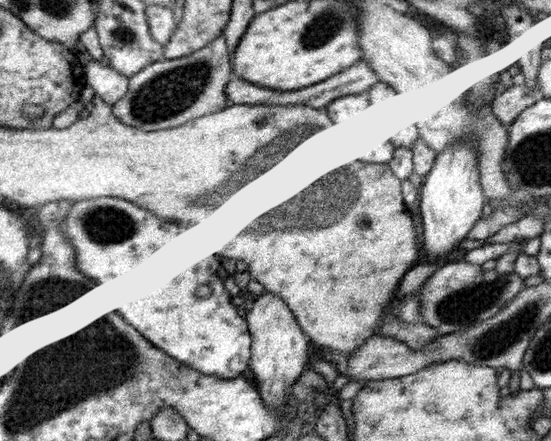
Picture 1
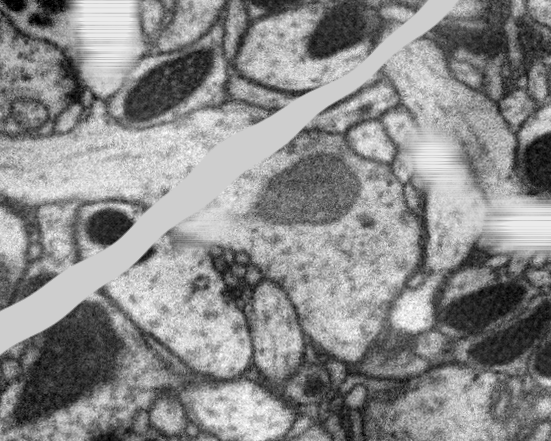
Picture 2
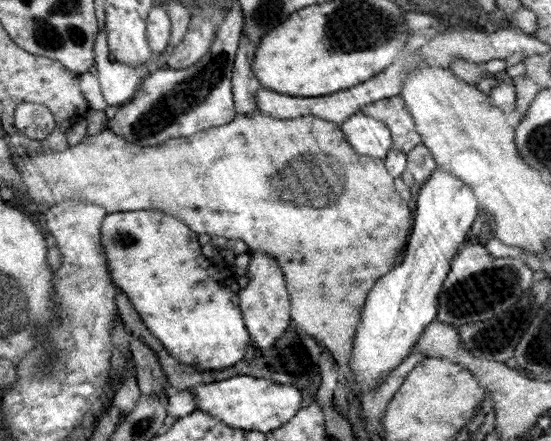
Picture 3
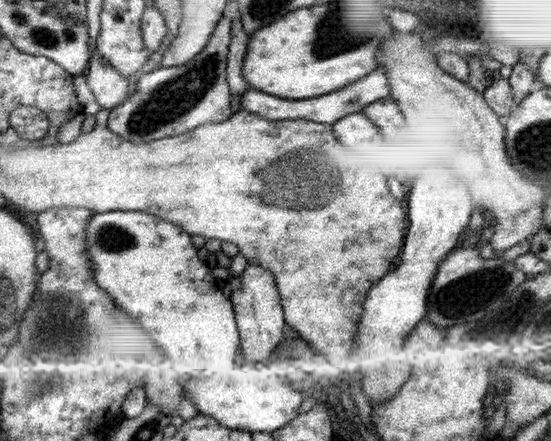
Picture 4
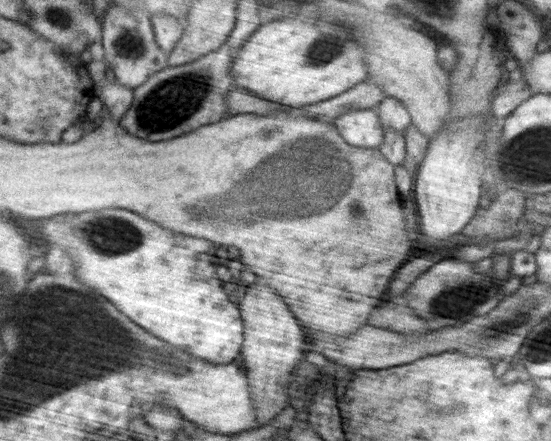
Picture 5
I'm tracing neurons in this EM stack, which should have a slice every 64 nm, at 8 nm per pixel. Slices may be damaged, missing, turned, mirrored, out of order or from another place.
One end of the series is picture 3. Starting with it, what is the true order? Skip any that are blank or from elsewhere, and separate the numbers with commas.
3, 4, 2, 1, 5

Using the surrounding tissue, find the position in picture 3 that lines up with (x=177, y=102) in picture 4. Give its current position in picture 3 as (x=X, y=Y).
(x=184, y=102)

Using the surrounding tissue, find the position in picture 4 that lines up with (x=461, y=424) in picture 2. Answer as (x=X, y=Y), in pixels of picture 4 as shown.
(x=459, y=413)

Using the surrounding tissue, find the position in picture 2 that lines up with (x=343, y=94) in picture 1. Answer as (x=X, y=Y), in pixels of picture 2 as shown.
(x=360, y=119)

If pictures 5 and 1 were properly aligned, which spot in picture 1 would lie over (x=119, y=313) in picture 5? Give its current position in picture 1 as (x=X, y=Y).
(x=127, y=326)

